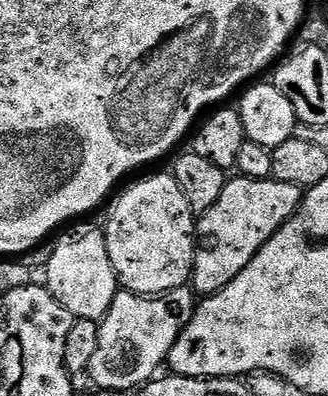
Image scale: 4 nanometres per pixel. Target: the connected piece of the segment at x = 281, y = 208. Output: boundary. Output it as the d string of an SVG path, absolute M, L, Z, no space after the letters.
M239 175L233 177L233 181L231 178L225 184L222 195L218 195L218 203L214 203L210 211L199 214L196 222L196 254L192 260L190 285L201 298L212 297L229 285L248 266L250 259L254 259L256 252L295 215L302 200L302 191L296 185L275 179L259 181Z

